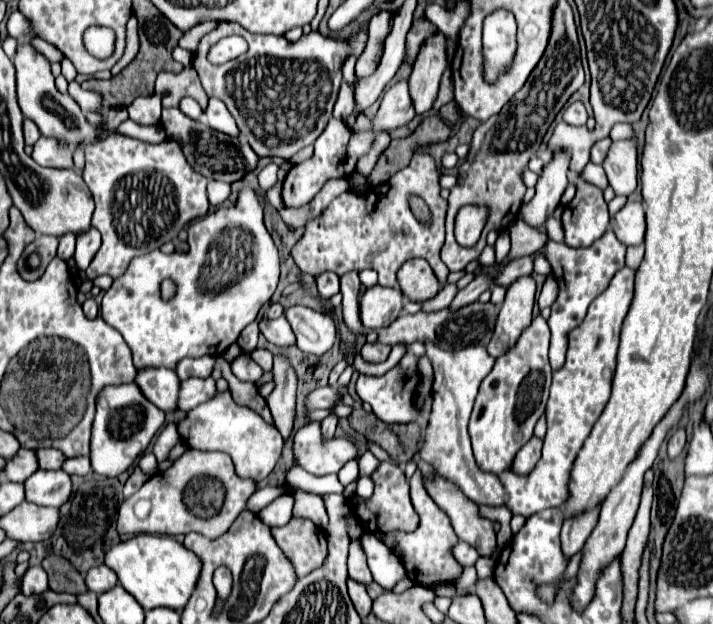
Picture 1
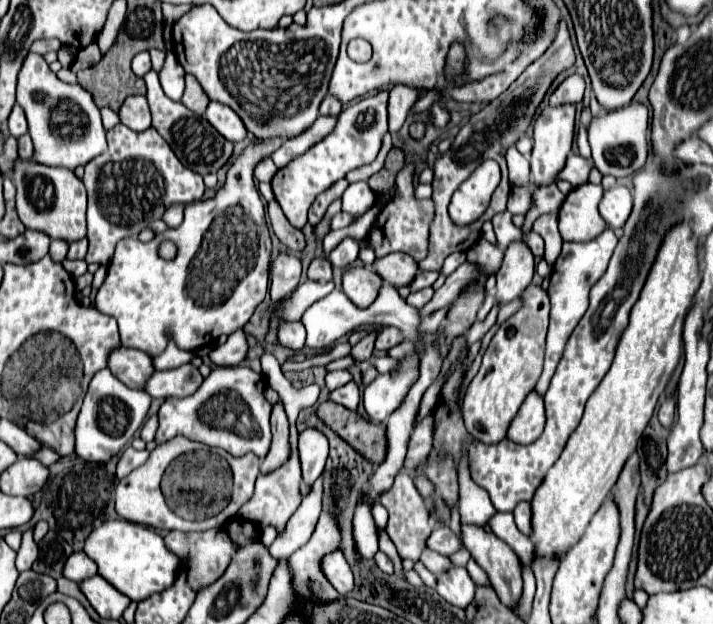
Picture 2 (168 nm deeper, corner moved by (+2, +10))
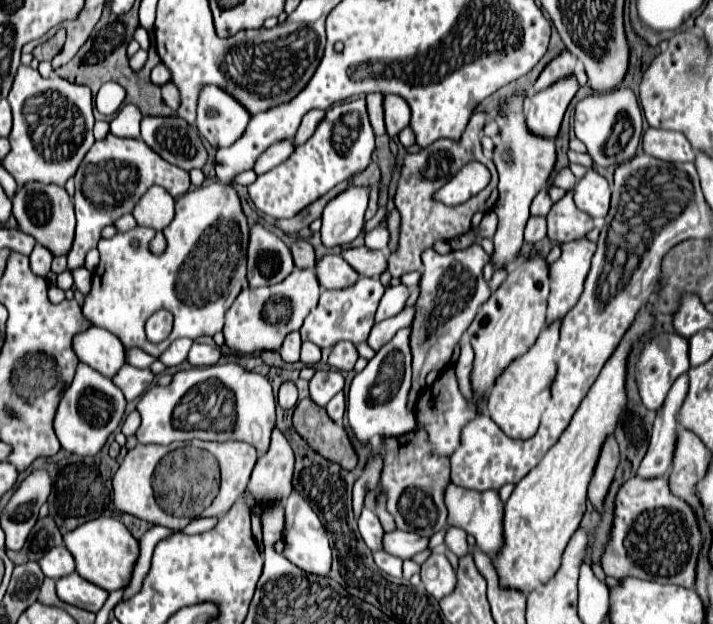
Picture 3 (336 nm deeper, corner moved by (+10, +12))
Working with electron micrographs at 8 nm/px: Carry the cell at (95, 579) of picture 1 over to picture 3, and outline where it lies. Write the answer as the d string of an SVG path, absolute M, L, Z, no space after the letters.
M58 546L58 548L52 548L40 562L40 568L42 572L52 578L52 580L60 580L72 572L76 572L76 562L74 562L74 556L68 552L66 546Z

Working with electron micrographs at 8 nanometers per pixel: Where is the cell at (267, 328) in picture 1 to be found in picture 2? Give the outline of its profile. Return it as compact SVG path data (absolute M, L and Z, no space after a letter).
M284 322L278 328L278 342L284 348L290 348L294 352L304 348L304 340L306 340L306 330L300 322Z

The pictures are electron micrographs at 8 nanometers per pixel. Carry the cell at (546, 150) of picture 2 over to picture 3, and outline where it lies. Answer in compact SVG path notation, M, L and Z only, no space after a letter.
M566 78L534 94L526 110L526 126L530 134L554 140L558 136L564 112L576 92L578 92L576 78Z

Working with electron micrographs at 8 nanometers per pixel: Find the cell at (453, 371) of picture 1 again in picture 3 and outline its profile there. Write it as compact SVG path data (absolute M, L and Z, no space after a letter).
M364 278L346 288L346 290L322 290L318 306L306 316L300 334L302 340L310 340L320 348L332 348L340 340L350 340L354 344L364 342L370 334L370 326L374 324L374 312L380 304L384 288L378 278Z

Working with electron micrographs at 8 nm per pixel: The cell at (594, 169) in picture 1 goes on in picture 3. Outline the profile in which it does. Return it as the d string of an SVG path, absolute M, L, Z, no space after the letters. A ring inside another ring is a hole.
M512 94L502 102L502 112L508 118L506 128L500 132L500 144L494 148L494 164L500 174L500 198L494 206L494 212L498 214L498 230L494 234L494 254L492 262L496 270L508 268L518 262L518 252L524 244L524 226L530 218L530 204L534 196L550 182L550 176L556 168L556 144L554 140L542 140L538 136L530 136L526 132L524 124L524 100L520 94ZM504 200L504 202L502 202Z

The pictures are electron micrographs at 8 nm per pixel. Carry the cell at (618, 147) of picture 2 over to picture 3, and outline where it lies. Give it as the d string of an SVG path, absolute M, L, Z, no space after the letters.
M618 88L606 94L592 94L578 102L574 116L574 132L586 144L590 158L598 166L618 166L636 156L642 136L642 110L636 94L630 88Z

